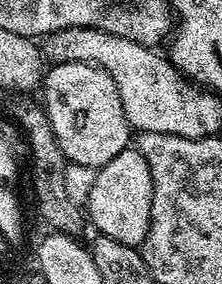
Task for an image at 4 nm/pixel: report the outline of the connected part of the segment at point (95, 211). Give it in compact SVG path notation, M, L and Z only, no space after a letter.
M127 148L124 152L120 152L120 156L112 156L112 160L108 160L108 164L97 167L92 192L88 192L88 200L84 204L89 225L91 222L106 237L103 239L109 240L111 243L135 248L141 247L142 242L148 236L148 228L150 227L153 187L152 172L137 148Z

